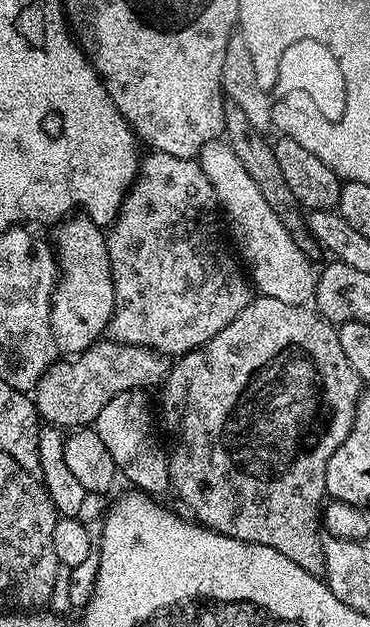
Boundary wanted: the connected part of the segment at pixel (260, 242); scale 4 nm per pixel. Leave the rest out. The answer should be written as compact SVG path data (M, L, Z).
M220 139L210 141L199 152L197 160L201 171L205 171L205 179L213 183L216 202L221 206L225 217L227 212L228 219L235 224L235 237L243 244L252 286L269 299L281 299L281 303L290 305L307 305L315 295L316 266L311 266L314 265L312 258L306 257L299 250L291 233L285 231L281 219L277 219L269 203L265 203L261 187L253 183L249 171L245 171L241 164L241 159L233 155L226 140Z

